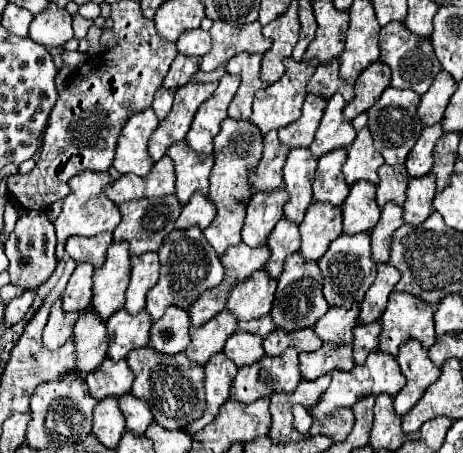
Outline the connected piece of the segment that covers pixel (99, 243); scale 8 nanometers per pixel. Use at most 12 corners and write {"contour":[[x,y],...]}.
{"contour":[[111,233],[69,237],[65,249],[77,263],[101,267]]}

